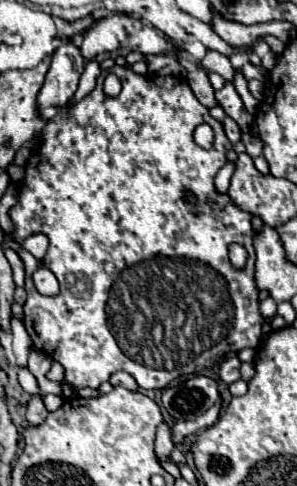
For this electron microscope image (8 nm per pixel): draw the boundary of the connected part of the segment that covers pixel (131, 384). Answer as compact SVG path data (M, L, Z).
M116 372L116 374L110 378L110 382L112 382L114 386L124 386L124 388L128 388L130 392L138 392L138 384L136 384L136 380L134 380L128 372Z

